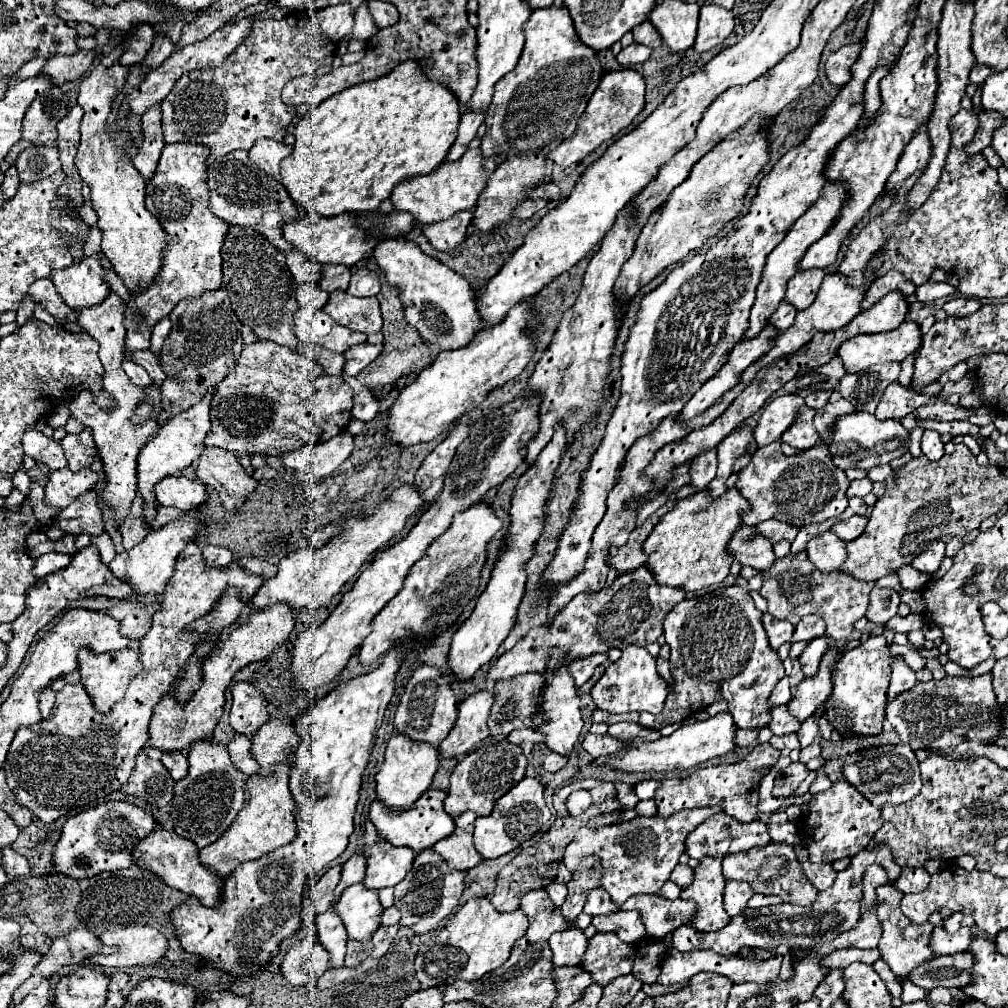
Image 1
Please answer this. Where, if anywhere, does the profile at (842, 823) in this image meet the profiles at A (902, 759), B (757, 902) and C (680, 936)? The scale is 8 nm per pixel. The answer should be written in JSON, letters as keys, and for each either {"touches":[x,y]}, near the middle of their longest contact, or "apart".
{"A":{"touches":[861,794]},"B":"apart","C":{"touches":[860,850]}}

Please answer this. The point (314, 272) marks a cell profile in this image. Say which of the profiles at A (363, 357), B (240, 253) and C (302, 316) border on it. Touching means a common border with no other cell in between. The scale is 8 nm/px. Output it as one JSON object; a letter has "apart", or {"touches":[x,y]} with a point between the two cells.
{"A":"apart","B":{"touches":[288,269]},"C":"apart"}

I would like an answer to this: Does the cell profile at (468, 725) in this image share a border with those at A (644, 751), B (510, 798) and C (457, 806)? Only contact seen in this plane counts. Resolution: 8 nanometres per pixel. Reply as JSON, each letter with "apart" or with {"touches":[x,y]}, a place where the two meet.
{"A":"apart","B":"apart","C":{"touches":[472,751]}}

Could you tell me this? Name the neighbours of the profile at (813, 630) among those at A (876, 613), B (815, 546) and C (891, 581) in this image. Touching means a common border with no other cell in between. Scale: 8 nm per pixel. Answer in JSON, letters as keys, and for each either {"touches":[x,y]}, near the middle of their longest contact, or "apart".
{"A":"apart","B":"apart","C":"apart"}

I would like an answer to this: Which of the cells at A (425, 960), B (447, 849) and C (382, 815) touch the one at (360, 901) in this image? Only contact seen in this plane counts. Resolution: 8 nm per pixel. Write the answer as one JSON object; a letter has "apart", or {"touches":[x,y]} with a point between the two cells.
{"A":"apart","B":"apart","C":"apart"}

